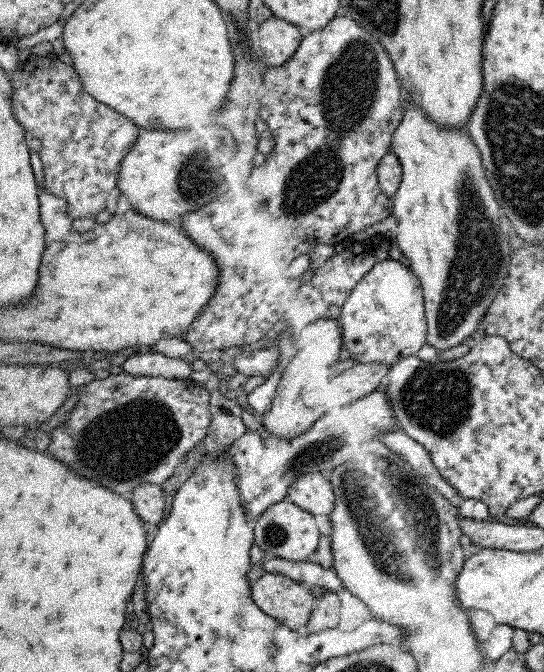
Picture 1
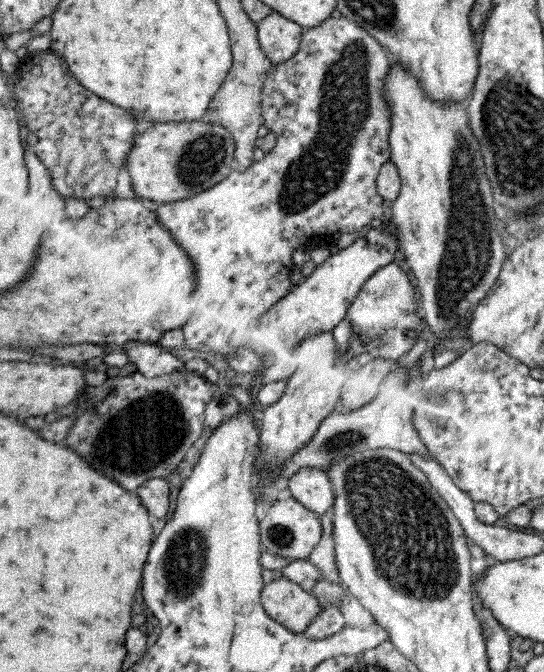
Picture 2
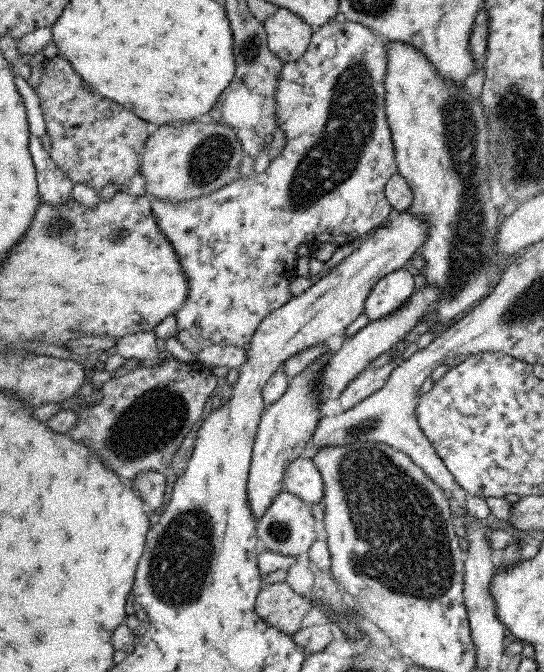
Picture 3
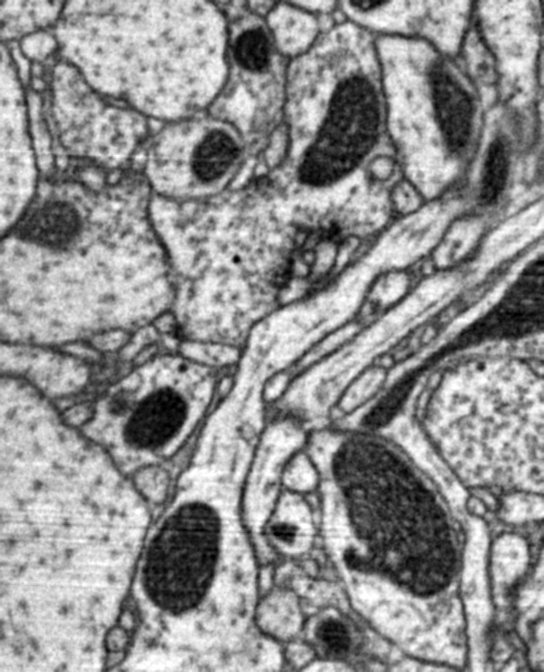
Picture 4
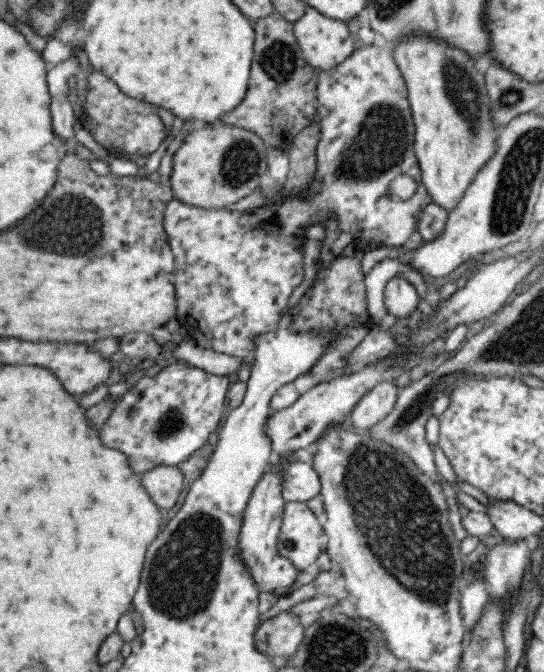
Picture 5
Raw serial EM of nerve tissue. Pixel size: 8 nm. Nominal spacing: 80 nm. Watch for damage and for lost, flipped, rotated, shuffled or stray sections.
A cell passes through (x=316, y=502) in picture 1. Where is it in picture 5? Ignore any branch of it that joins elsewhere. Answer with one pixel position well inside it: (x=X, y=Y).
(x=302, y=483)

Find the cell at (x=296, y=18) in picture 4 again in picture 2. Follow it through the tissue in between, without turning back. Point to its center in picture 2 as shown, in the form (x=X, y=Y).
(x=281, y=38)

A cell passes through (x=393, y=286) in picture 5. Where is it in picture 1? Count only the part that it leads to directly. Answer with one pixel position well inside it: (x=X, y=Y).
(x=385, y=319)

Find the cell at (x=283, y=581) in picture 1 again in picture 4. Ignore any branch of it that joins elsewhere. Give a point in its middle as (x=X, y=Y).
(x=280, y=615)

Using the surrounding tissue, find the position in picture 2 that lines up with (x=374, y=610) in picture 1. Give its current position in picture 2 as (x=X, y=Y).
(x=378, y=609)

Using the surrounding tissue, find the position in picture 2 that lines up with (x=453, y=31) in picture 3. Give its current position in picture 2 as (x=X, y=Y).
(x=447, y=28)

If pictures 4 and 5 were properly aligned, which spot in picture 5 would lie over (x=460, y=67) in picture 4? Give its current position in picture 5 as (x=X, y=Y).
(x=486, y=88)

